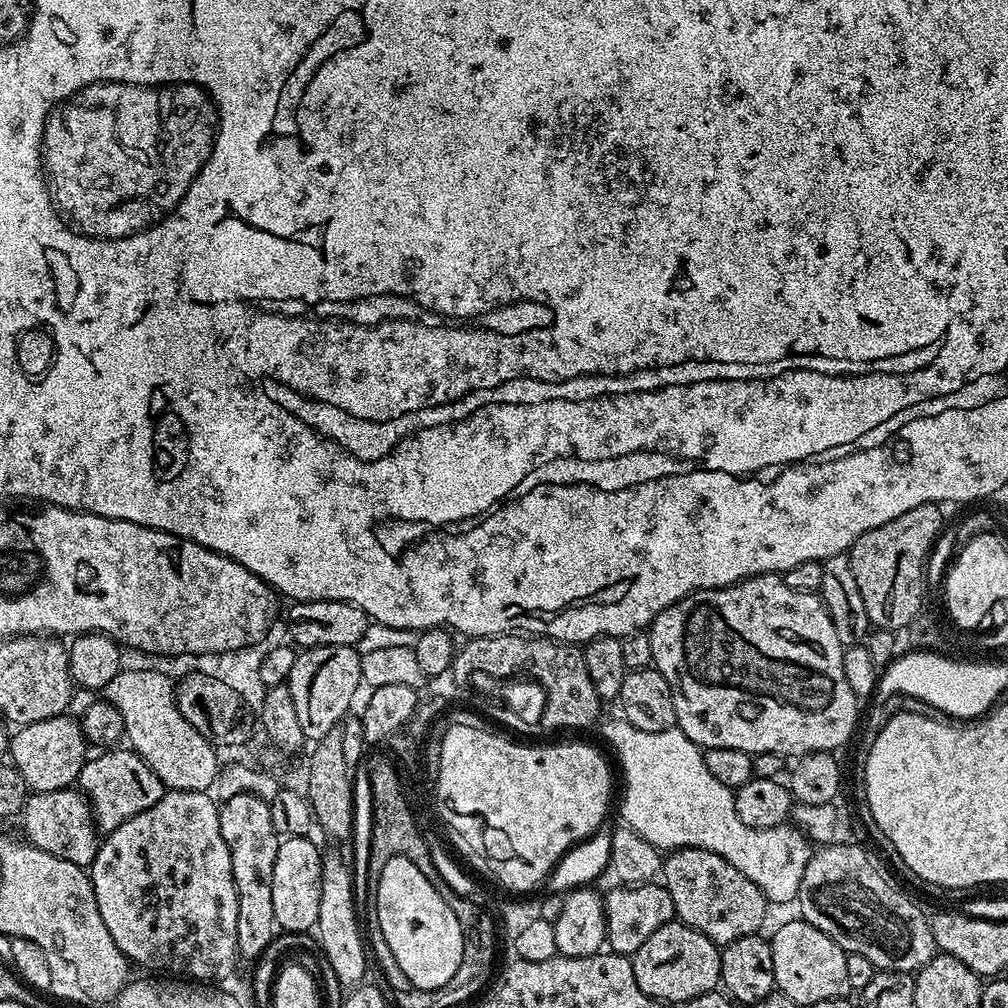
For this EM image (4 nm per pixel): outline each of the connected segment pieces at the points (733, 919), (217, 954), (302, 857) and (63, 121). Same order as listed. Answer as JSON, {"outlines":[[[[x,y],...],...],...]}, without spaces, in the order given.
{"outlines":[[[[677,848],[667,853],[662,864],[662,883],[668,889],[674,902],[675,919],[681,924],[698,930],[706,938],[710,938],[717,946],[734,942],[743,936],[754,936],[761,931],[764,915],[770,909],[769,901],[764,899],[764,892],[757,884],[750,882],[746,874],[742,874],[726,858],[701,848]]],[[[165,791],[164,796],[154,806],[142,810],[142,814],[134,814],[122,826],[103,837],[98,854],[90,865],[90,875],[94,886],[94,898],[98,902],[98,914],[102,914],[102,922],[106,922],[106,930],[110,930],[110,938],[122,950],[133,965],[141,964],[144,968],[157,968],[160,974],[183,974],[196,982],[224,982],[236,968],[238,953],[236,950],[236,931],[238,930],[238,894],[232,881],[232,859],[230,850],[222,838],[220,829],[220,809],[217,801],[208,792]]],[[[290,836],[281,839],[278,858],[274,858],[274,918],[277,929],[285,933],[309,932],[318,922],[318,906],[322,902],[322,866],[324,858],[321,849],[316,849],[315,839],[307,836]]],[[[98,78],[81,82],[77,88],[64,92],[64,96],[55,102],[50,101],[44,111],[44,120],[40,120],[40,137],[36,143],[36,168],[40,171],[40,188],[46,193],[46,214],[56,216],[56,224],[61,224],[64,232],[74,237],[74,242],[86,240],[94,246],[118,246],[120,240],[143,238],[148,232],[156,232],[168,224],[168,219],[176,216],[179,208],[184,208],[186,200],[192,194],[192,185],[209,179],[211,170],[219,169],[224,123],[221,122],[225,103],[217,97],[215,90],[208,88],[204,80],[115,80]]]]}

